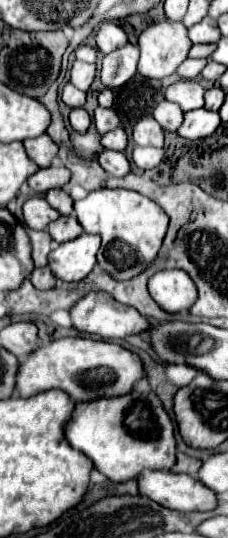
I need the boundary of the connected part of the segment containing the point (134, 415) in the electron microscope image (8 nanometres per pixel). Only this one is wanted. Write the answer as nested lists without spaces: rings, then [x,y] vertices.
[[[133,391],[125,397],[77,403],[65,437],[113,483],[137,479],[145,469],[169,471],[177,463],[173,423],[153,391],[149,395]]]

